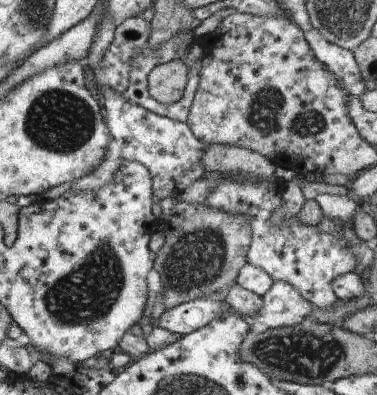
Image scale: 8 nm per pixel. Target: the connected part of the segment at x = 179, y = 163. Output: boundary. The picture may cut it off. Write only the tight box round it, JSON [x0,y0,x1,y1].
[76,87,207,199]

